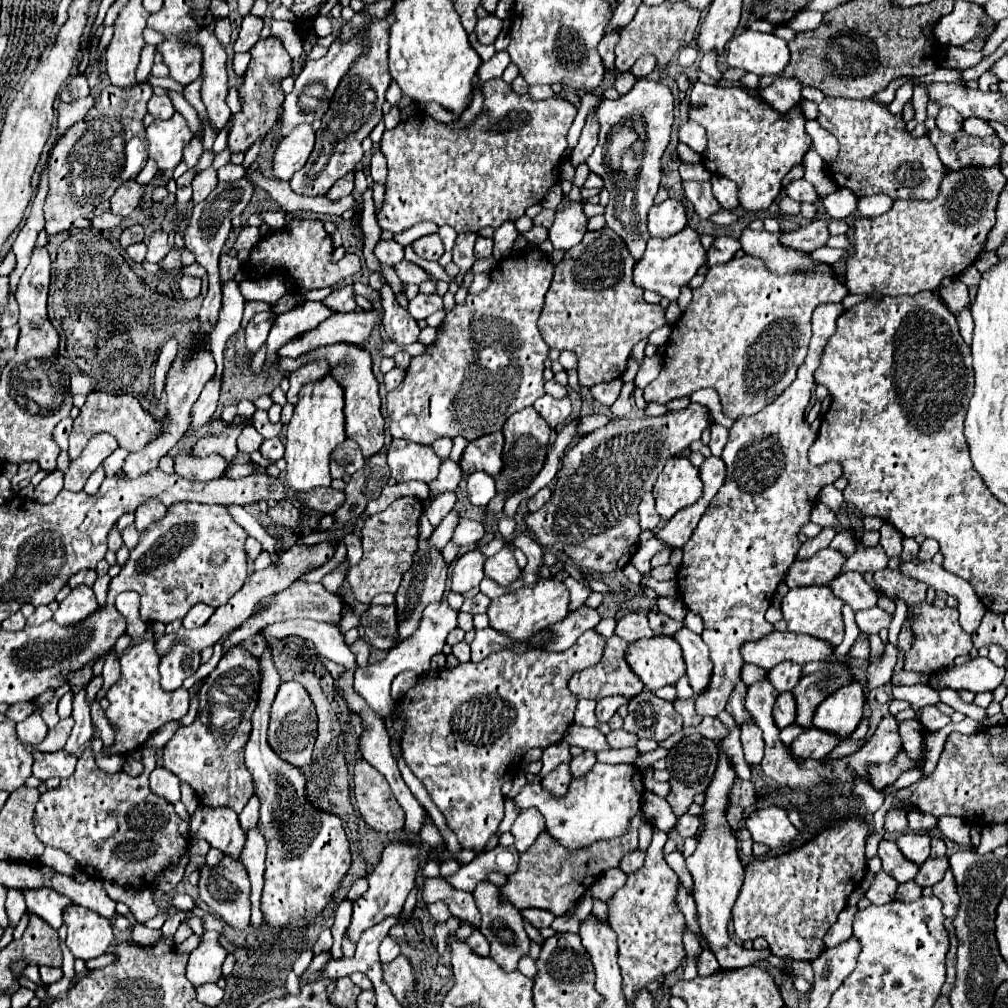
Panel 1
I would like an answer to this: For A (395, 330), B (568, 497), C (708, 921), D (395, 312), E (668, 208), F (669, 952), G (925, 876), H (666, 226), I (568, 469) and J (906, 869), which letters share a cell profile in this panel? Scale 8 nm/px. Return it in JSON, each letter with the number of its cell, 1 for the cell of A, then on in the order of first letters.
{"A":1,"B":2,"C":3,"D":1,"E":4,"F":5,"G":6,"H":4,"I":2,"J":7}

